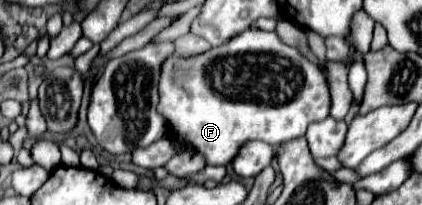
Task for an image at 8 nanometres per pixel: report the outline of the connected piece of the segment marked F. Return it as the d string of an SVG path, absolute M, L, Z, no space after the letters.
M249 26L249 30L243 30L223 46L211 48L203 54L189 58L171 54L161 64L157 110L173 128L175 136L183 138L195 152L203 154L211 166L231 164L231 158L235 158L239 146L247 140L261 140L275 148L279 142L299 138L311 122L327 118L329 108L331 98L323 70L309 62L297 48L287 46L277 32L265 32L257 26Z

